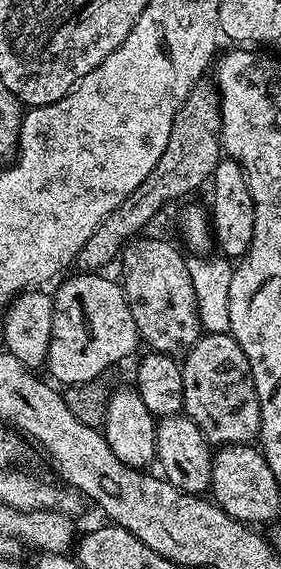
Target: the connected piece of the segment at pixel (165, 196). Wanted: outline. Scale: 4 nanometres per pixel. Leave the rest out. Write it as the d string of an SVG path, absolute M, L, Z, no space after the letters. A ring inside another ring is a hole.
M201 83L193 87L190 95L186 95L186 103L174 115L174 127L170 127L170 143L166 143L166 151L162 151L162 159L158 159L157 166L150 171L145 182L141 184L127 197L121 206L110 211L102 223L95 228L90 238L87 239L82 251L76 256L75 268L79 272L99 272L108 266L116 256L123 250L124 242L135 238L160 211L160 209L174 199L186 196L196 190L203 182L204 184L211 178L214 167L222 159L222 148L220 140L220 94L217 92L215 84Z

